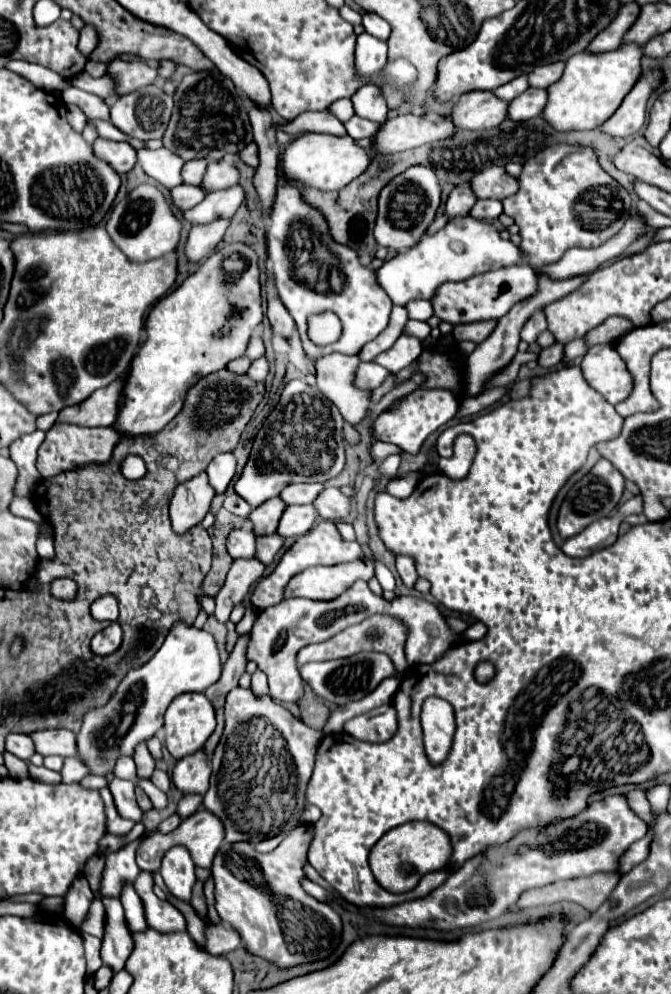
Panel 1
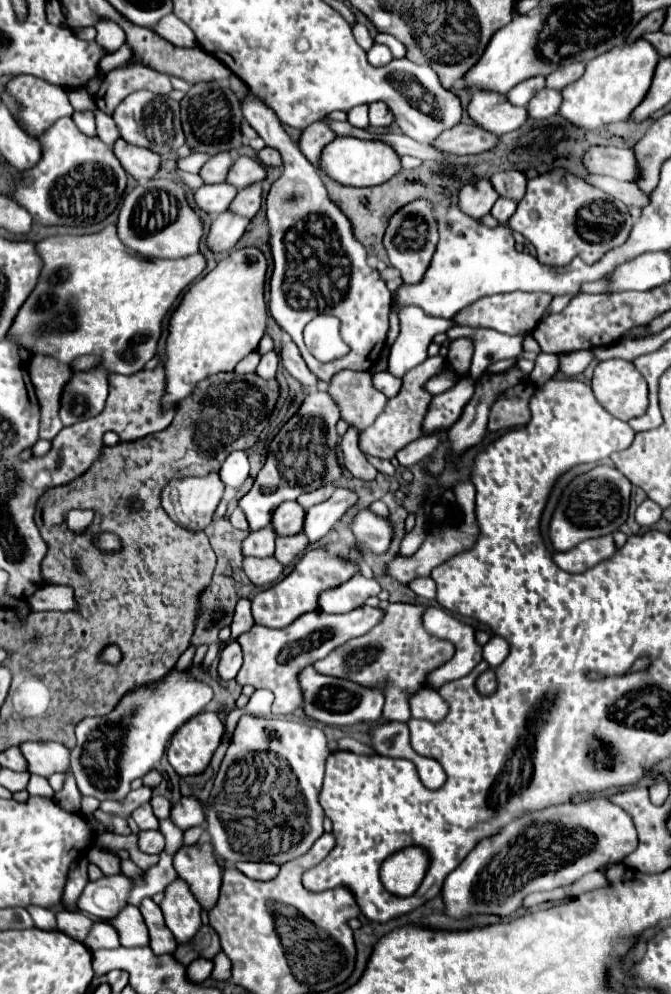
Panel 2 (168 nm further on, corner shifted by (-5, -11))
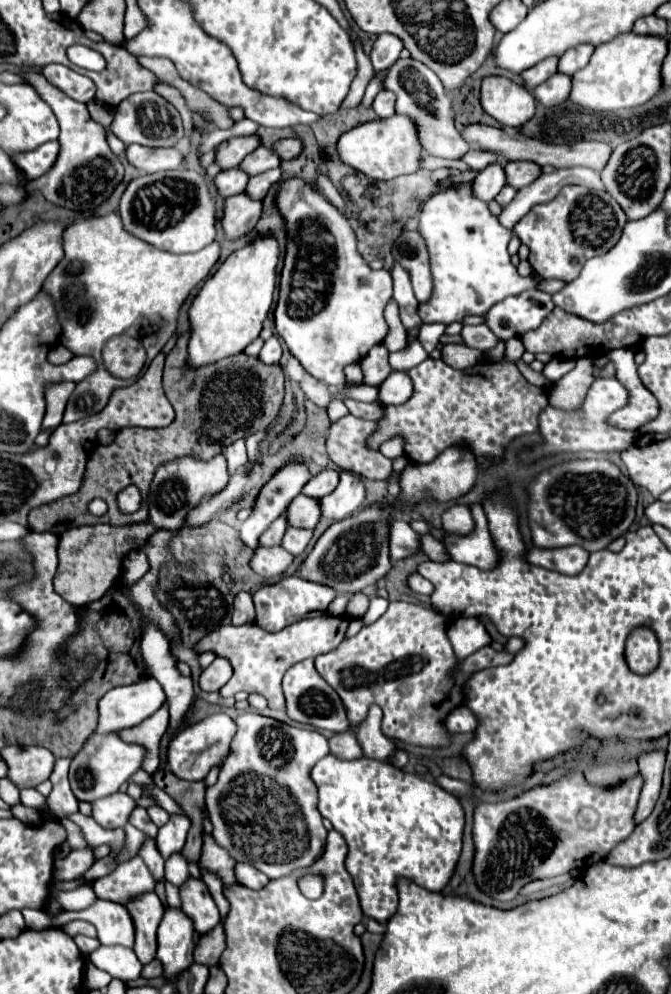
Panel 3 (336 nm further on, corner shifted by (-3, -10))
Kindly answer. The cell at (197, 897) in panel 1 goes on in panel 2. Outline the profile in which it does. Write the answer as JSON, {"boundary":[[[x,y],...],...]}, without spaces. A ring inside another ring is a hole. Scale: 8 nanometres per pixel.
{"boundary":[[[201,926],[199,934],[195,934],[195,938],[187,942],[187,946],[179,946],[175,950],[175,958],[187,966],[195,958],[211,960],[219,950],[221,946],[219,946],[219,936],[215,934],[215,930],[211,926]]]}

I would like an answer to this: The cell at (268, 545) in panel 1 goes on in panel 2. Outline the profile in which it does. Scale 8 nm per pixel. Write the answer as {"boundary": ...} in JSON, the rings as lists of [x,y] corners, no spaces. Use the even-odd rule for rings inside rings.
{"boundary":[[[299,532],[295,536],[279,536],[275,540],[275,558],[283,566],[287,566],[297,554],[301,554],[303,550],[307,550],[307,546],[309,546],[309,542],[307,542],[307,538],[305,538],[303,532]]]}

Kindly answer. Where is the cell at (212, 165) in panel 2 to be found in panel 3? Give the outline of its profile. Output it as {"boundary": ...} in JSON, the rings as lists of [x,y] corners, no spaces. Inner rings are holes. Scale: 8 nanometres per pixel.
{"boundary":[[[259,135],[227,139],[217,147],[217,163],[221,165],[221,169],[237,167],[245,159],[245,155],[253,153],[259,145],[261,145]]]}

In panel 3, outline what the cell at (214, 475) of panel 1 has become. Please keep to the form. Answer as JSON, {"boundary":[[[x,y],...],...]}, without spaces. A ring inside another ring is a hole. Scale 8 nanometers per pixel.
{"boundary":[[[235,441],[233,445],[229,445],[225,449],[225,457],[227,457],[227,463],[229,463],[229,473],[233,475],[237,469],[241,469],[247,461],[247,449],[245,449],[245,441]]]}

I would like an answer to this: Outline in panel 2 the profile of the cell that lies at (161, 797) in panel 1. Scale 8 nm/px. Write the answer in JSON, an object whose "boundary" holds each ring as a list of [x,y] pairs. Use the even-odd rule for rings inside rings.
{"boundary":[[[163,818],[163,820],[159,820],[159,830],[163,832],[163,836],[165,836],[165,842],[167,842],[167,846],[165,846],[165,850],[169,852],[169,854],[175,854],[179,848],[181,848],[181,844],[183,844],[183,832],[171,822],[171,818]]]}

